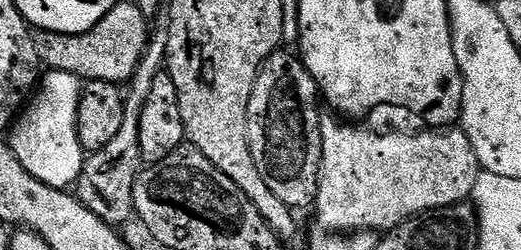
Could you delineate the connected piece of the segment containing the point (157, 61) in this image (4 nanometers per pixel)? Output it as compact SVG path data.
M159 29L152 34L144 50L144 55L133 73L129 88L125 95L125 121L121 121L121 129L113 136L113 141L105 145L105 149L97 149L90 152L83 160L83 168L79 174L77 194L80 201L101 221L112 225L120 225L127 218L135 215L135 202L133 201L133 189L145 160L141 153L141 133L139 122L141 121L141 109L145 105L145 97L149 97L149 89L153 85L153 77L164 70L167 62L167 32Z

